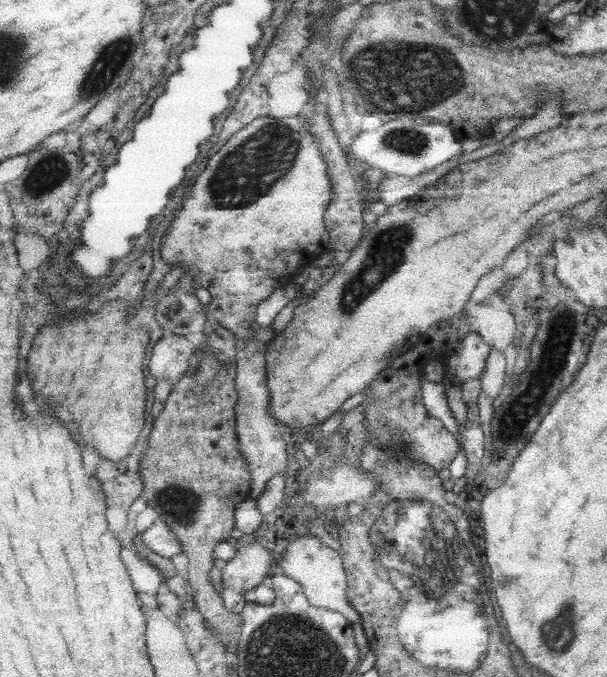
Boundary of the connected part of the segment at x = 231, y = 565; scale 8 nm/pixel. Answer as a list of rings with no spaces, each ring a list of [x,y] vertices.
[[[257,539],[244,543],[231,560],[222,564],[224,569],[221,587],[229,588],[243,596],[252,588],[263,584],[265,576],[274,566],[268,540]]]

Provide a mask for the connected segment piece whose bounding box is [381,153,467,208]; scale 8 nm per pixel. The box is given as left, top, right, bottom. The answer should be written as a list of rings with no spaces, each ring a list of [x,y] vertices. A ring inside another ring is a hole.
[[[464,153],[458,157],[451,159],[445,164],[440,164],[433,170],[428,170],[415,178],[410,176],[393,176],[393,178],[385,178],[381,182],[381,200],[387,204],[388,208],[401,204],[402,201],[411,199],[411,196],[419,195],[423,190],[433,186],[439,179],[444,178],[453,169],[461,165]]]

